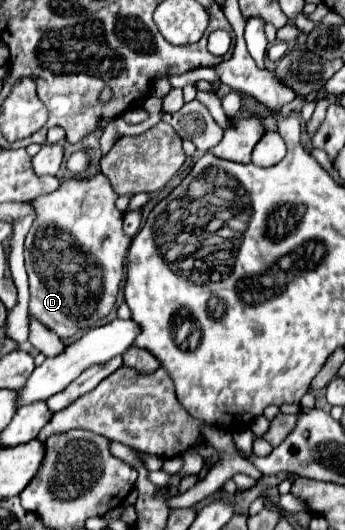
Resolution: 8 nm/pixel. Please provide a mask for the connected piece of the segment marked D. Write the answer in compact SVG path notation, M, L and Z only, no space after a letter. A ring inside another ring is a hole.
M96 174L92 178L68 178L60 184L60 188L52 194L40 196L32 200L36 218L26 234L26 272L30 282L30 312L42 324L52 326L52 330L60 338L70 338L80 330L88 330L98 326L114 308L120 282L124 278L124 254L130 246L130 238L122 232L124 214L114 206L118 194L112 190L110 180L104 174ZM54 252L82 252L78 262L70 258L70 262L54 262ZM70 266L70 278L64 268Z

